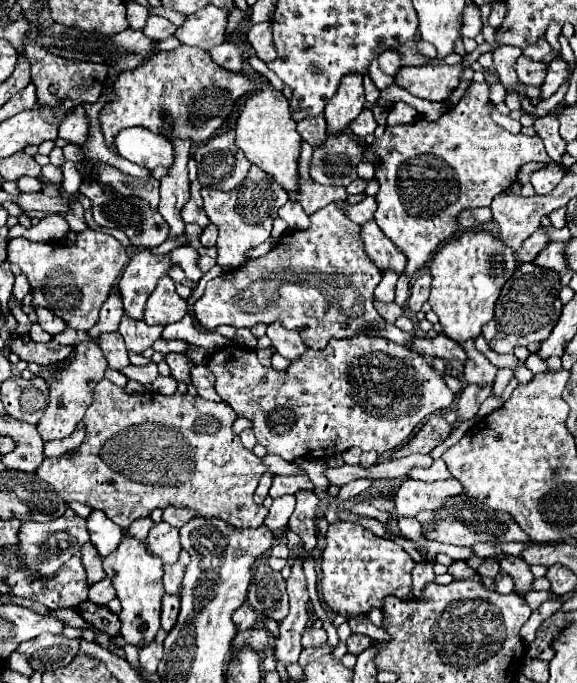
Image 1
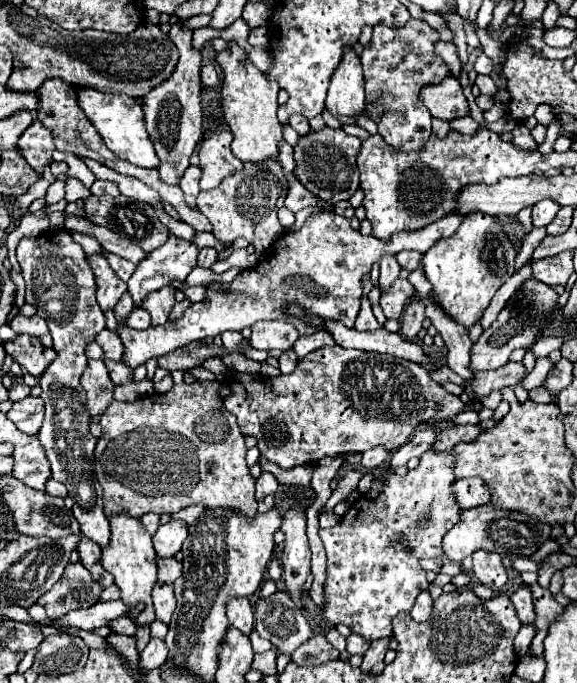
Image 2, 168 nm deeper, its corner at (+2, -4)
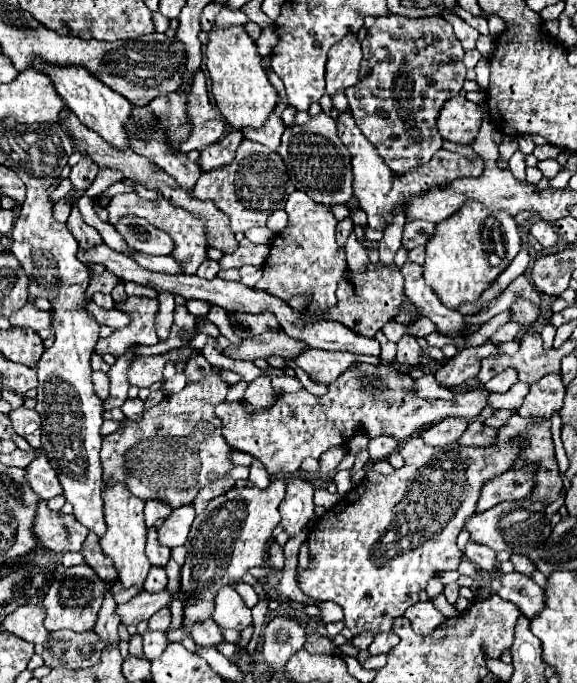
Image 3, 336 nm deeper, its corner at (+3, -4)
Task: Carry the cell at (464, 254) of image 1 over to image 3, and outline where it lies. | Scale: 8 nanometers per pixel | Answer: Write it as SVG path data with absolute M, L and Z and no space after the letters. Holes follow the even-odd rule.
M478 201L464 203L456 215L436 225L434 237L426 243L424 281L448 309L458 309L462 303L476 303L512 263L520 247L522 241L514 217L504 211L490 211Z

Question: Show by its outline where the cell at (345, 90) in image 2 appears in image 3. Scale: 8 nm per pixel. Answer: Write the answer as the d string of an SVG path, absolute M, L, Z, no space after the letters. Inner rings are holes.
M346 35L338 45L328 51L326 63L326 93L334 97L338 91L344 91L358 83L360 79L360 61L362 51L354 35Z

